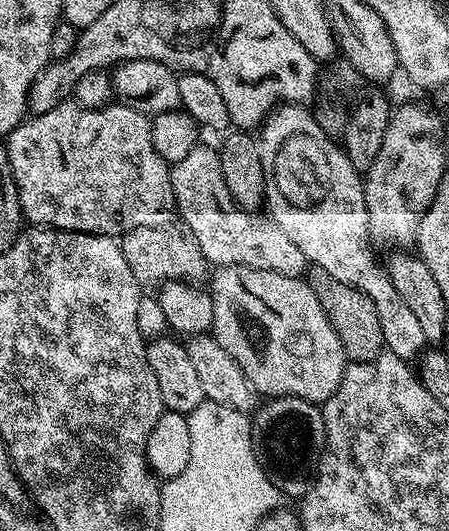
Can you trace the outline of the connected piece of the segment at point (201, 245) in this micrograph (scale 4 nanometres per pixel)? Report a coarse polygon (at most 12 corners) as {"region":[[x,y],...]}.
{"region":[[215,146],[171,164],[179,222],[217,268],[297,277],[302,249],[236,206]]}

